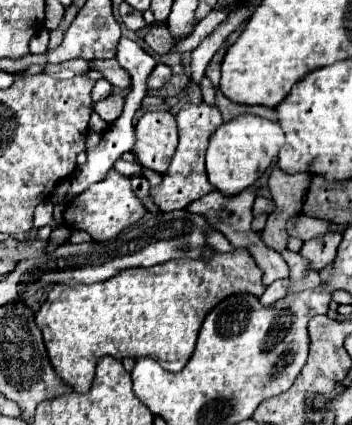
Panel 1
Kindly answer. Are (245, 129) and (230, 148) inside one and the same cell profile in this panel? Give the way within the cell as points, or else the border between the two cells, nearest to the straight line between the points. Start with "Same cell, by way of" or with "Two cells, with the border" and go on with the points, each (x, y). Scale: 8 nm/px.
Same cell, by way of (239, 138)

